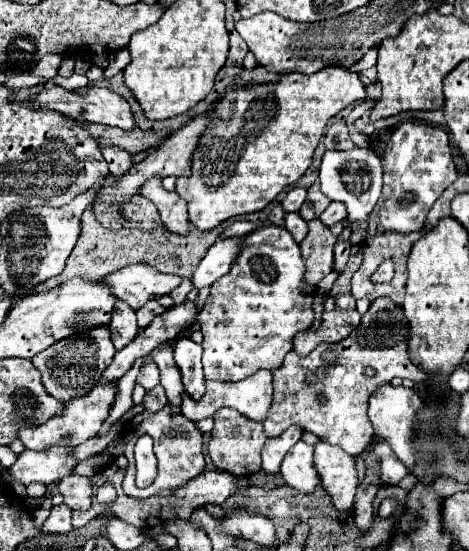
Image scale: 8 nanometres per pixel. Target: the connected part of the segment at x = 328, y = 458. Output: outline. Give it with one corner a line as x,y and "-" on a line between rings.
319,440
315,444
313,462
315,462
315,470
323,482
323,488
331,496
335,508
337,510
353,508
355,490
357,490
355,458
345,454
339,446

